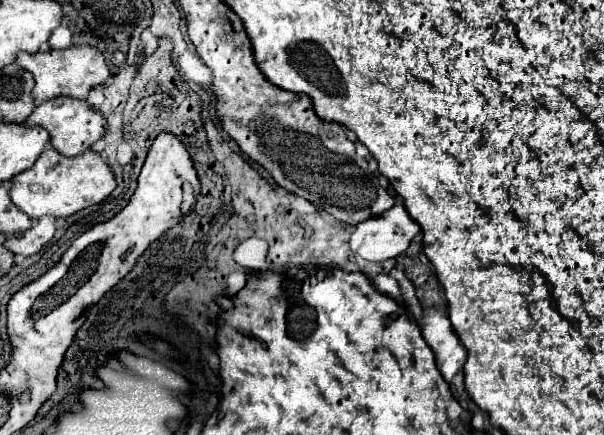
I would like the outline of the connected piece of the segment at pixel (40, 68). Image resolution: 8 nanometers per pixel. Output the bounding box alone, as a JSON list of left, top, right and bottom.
[16,45,110,105]

